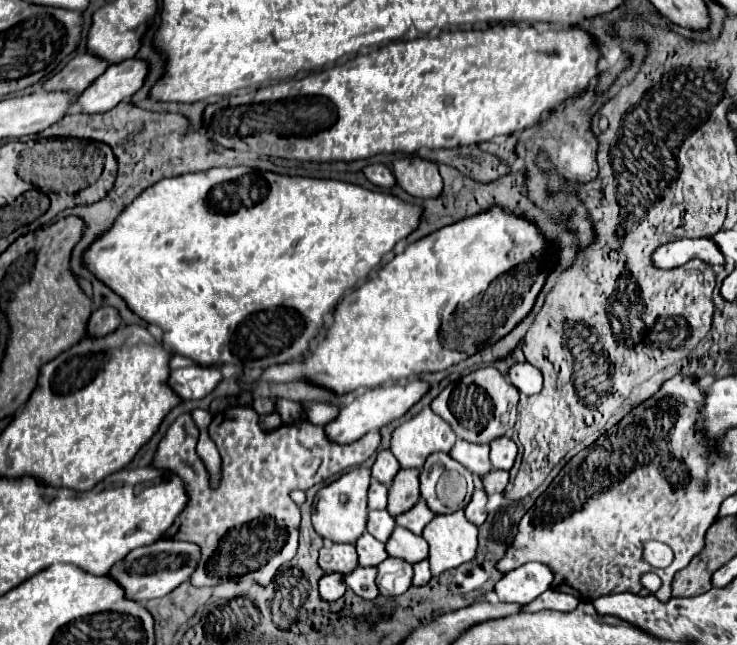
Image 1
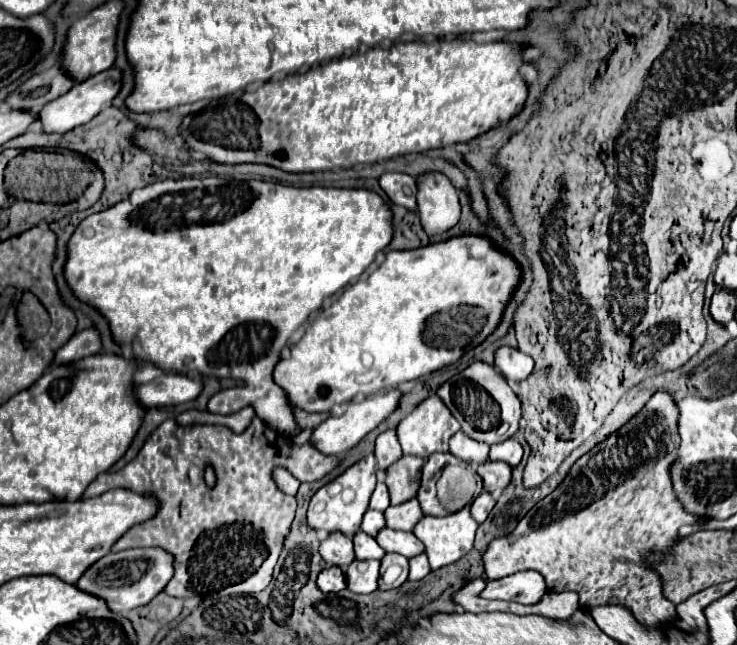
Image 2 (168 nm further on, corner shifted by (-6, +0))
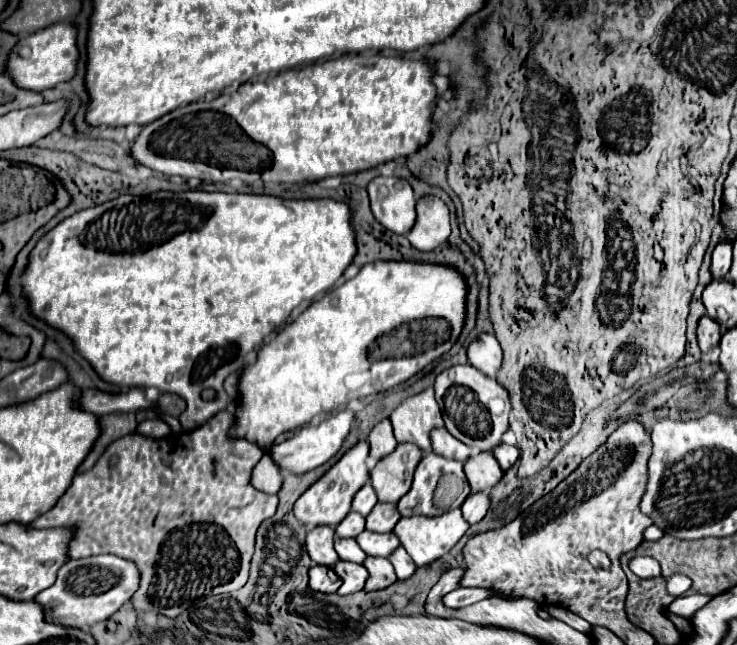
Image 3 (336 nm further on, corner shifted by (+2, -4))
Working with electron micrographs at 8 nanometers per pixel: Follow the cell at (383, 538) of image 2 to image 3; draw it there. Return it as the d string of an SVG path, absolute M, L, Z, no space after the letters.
M364 531L360 533L360 537L356 537L356 541L366 555L378 555L378 557L388 557L400 545L396 533L392 531L390 533Z

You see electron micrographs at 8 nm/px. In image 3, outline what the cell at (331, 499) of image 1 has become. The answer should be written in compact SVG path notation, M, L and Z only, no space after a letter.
M358 441L352 449L348 449L312 487L308 487L294 503L294 515L298 521L302 521L308 527L316 525L328 525L336 527L350 511L350 503L354 493L368 481L370 471L366 467L368 457L368 443Z

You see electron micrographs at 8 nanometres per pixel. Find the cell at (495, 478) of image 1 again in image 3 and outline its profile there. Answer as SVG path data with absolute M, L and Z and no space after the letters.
M490 451L470 455L468 461L464 463L464 473L474 493L484 491L486 487L494 487L496 481L502 479L502 469L500 465L496 465L496 459L492 457Z

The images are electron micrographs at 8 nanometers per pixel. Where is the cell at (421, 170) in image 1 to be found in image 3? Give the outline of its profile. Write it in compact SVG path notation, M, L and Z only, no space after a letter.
M422 197L416 205L418 219L406 235L418 251L432 251L450 237L450 213L438 197Z

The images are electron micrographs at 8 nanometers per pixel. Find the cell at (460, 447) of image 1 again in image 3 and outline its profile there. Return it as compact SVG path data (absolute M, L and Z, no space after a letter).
M444 427L432 429L430 441L432 441L432 451L434 451L436 455L446 457L446 459L466 461L468 455L472 453L472 451L468 449L468 445L464 445L462 441L458 441L456 437L452 437Z

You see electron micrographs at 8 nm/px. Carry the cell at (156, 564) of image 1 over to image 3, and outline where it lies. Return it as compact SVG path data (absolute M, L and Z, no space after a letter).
M114 555L68 559L66 565L58 569L54 585L40 591L34 601L42 605L48 621L52 621L54 625L90 629L94 623L106 621L112 613L116 613L116 609L130 601L132 593L138 589L138 579L140 573L136 565Z

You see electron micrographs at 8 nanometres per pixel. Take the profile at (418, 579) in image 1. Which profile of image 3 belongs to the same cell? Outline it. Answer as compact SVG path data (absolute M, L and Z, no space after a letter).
M404 547L396 549L396 553L392 553L392 557L388 557L388 559L394 565L398 579L408 579L416 571L416 563L410 559L410 555L406 553Z

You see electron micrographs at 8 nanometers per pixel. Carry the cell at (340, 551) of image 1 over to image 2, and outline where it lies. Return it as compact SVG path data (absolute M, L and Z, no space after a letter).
M332 533L326 541L322 541L320 555L324 557L328 567L336 565L336 567L342 567L342 569L346 569L356 559L352 539L342 535L342 533Z

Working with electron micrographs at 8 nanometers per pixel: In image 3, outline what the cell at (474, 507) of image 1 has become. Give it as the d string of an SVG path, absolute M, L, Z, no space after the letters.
M480 491L480 493L470 493L460 509L462 509L464 519L472 525L472 523L478 523L486 515L488 507L490 507L490 497L484 491Z

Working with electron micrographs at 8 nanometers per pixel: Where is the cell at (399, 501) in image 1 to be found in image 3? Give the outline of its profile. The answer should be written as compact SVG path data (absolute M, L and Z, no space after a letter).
M400 443L388 457L382 457L370 473L370 483L382 503L396 503L408 493L412 475L422 459L422 449L412 443Z

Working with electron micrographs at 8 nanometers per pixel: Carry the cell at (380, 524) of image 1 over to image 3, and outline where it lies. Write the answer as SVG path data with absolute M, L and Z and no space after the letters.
M350 511L348 517L344 517L340 525L336 525L338 537L358 537L362 531L364 531L364 517L354 511Z

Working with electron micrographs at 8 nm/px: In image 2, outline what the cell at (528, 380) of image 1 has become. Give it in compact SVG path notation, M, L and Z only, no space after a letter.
M500 347L496 351L496 367L508 379L508 383L520 383L534 373L534 359L512 347Z

